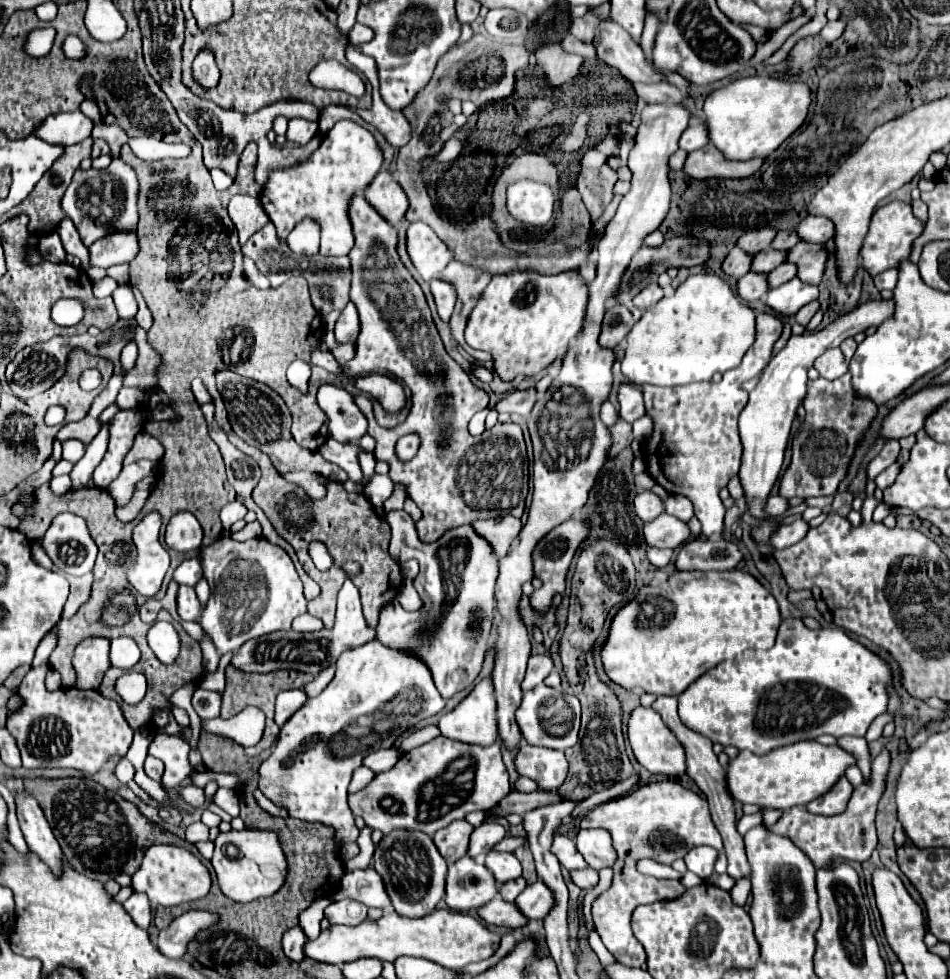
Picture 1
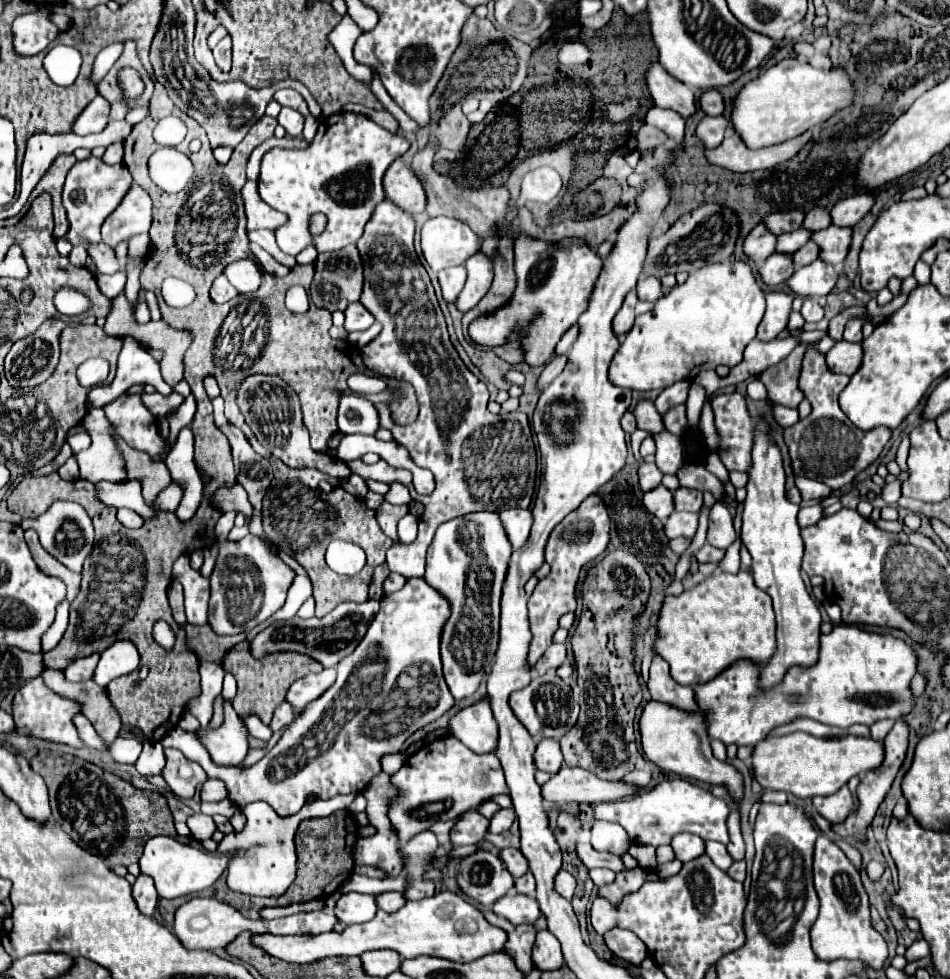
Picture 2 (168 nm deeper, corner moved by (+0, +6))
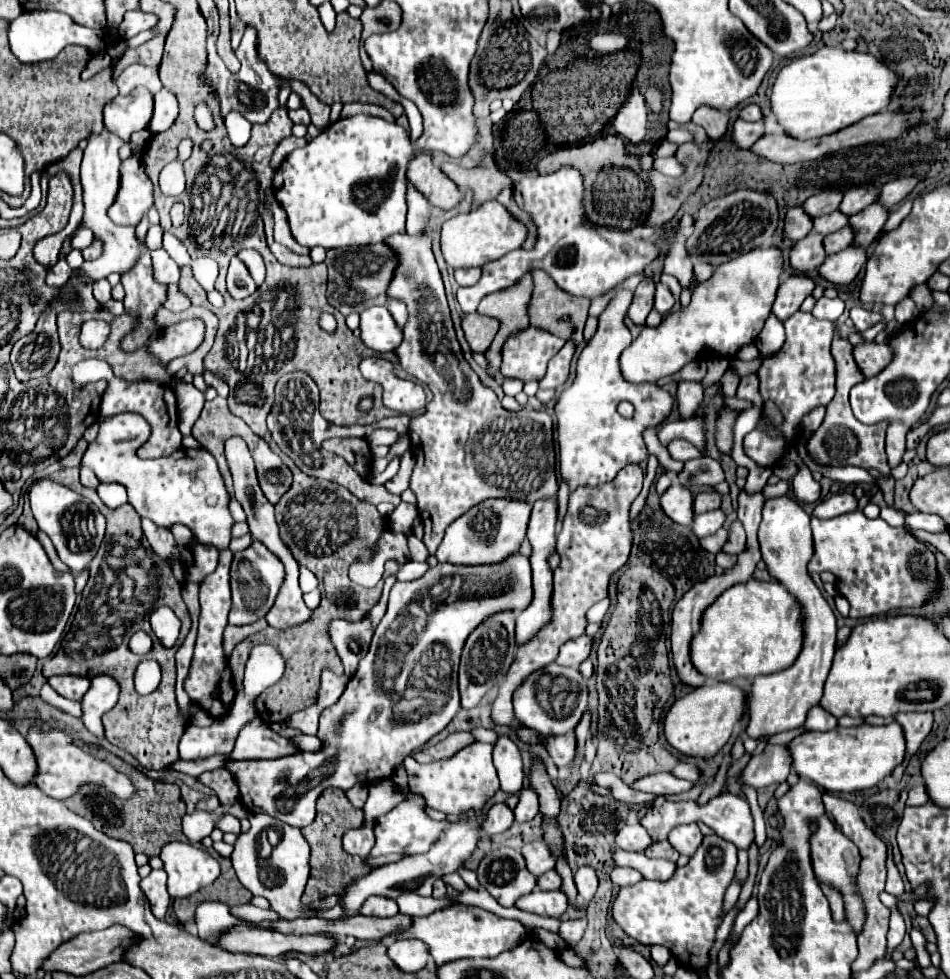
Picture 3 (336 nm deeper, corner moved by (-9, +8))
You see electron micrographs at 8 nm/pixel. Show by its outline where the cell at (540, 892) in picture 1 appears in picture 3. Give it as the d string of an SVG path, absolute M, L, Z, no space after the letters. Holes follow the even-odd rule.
M579 867L579 871L575 873L575 885L577 885L579 897L583 901L591 901L597 891L597 885L599 885L595 869L593 867Z

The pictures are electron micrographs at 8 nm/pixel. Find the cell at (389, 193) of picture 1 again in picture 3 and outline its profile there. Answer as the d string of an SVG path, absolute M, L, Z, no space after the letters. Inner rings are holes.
M423 151L411 159L407 169L407 179L429 199L431 205L439 209L453 209L465 197L465 193L433 163L431 153Z

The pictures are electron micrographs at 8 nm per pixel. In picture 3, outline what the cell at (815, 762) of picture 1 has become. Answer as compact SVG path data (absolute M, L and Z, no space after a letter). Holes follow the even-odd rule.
M897 721L889 725L837 727L833 731L807 731L789 743L793 771L807 777L825 791L849 793L875 787L905 759L905 735Z

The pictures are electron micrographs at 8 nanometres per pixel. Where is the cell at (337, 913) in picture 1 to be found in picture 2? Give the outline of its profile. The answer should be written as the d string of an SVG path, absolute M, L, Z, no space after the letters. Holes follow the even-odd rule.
M344 893L334 907L334 915L342 925L352 925L352 923L366 923L374 917L378 911L376 901L372 895L362 895L362 893Z

